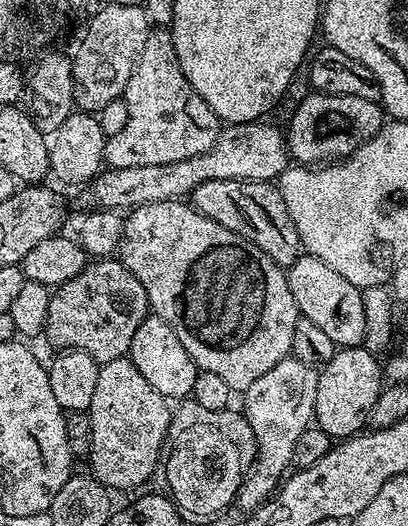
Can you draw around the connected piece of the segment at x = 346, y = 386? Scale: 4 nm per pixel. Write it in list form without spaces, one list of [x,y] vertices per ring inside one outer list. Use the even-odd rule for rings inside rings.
[[[363,345],[345,346],[337,349],[336,355],[319,367],[318,396],[316,397],[315,425],[322,428],[322,432],[329,434],[333,440],[343,440],[359,434],[365,429],[369,421],[369,414],[374,408],[382,389],[382,362],[375,354],[365,350]]]

